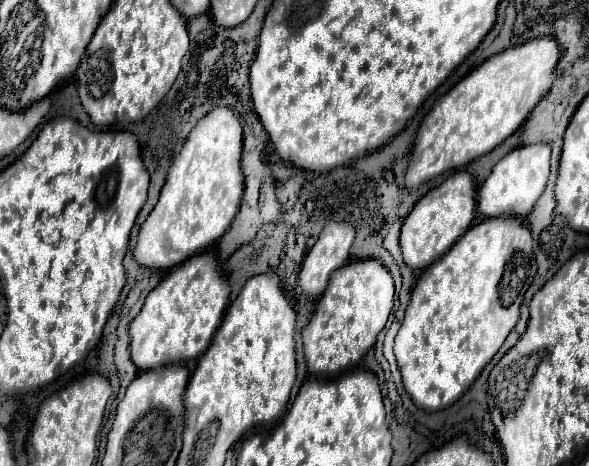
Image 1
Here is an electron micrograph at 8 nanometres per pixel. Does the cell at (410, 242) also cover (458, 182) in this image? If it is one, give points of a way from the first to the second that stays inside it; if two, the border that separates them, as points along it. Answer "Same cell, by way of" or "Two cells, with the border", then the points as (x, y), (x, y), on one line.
Same cell, by way of (408, 233), (438, 196)

